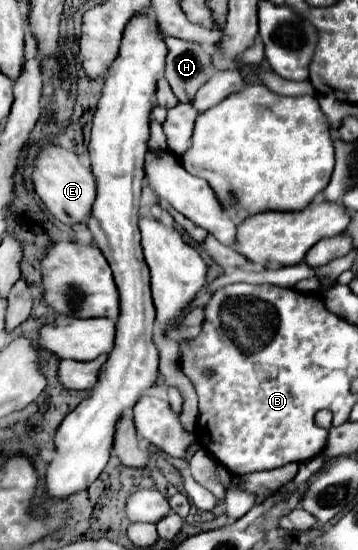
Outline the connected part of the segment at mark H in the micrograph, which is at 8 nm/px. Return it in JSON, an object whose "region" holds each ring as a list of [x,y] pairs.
{"region":[[[164,36],[168,44],[164,76],[180,102],[192,102],[196,90],[214,74],[212,58],[198,44]]]}

